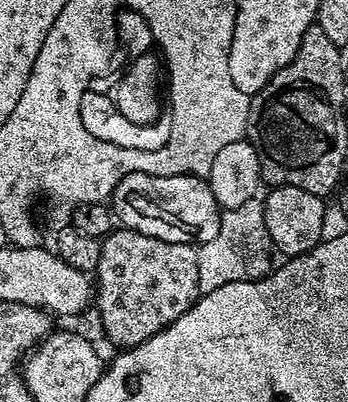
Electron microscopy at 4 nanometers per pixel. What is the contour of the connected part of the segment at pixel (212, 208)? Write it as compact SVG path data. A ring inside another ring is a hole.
M143 172L128 174L117 182L111 195L111 209L124 229L175 244L200 244L215 240L223 213L213 201L211 188L204 177L196 174L151 176Z

